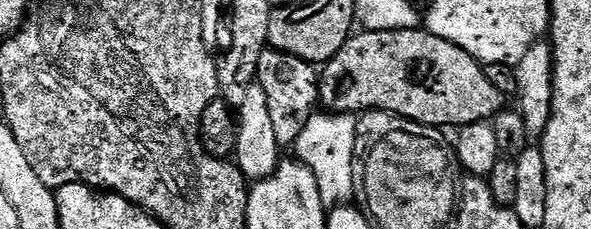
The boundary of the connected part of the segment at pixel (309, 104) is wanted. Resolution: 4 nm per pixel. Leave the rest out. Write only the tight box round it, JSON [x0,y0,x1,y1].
[256,47,320,146]

